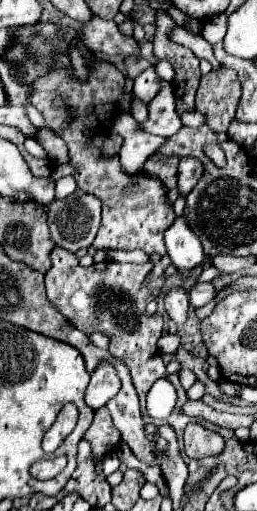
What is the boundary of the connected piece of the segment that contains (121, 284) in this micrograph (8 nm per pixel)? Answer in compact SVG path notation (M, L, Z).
M54 246L50 258L52 258L52 268L46 272L46 294L50 302L54 302L54 306L58 306L58 310L80 330L90 334L96 328L112 338L110 354L122 360L128 366L128 370L132 370L132 382L140 398L144 422L162 426L162 420L156 420L146 412L146 392L158 378L166 376L166 366L156 348L156 342L164 328L164 320L162 316L148 318L144 314L144 308L150 300L158 296L160 288L164 286L164 278L148 282L146 286L142 284L146 274L154 266L152 260L144 264L100 262L100 264L92 264L90 268L82 268L78 264L78 258L60 246Z

